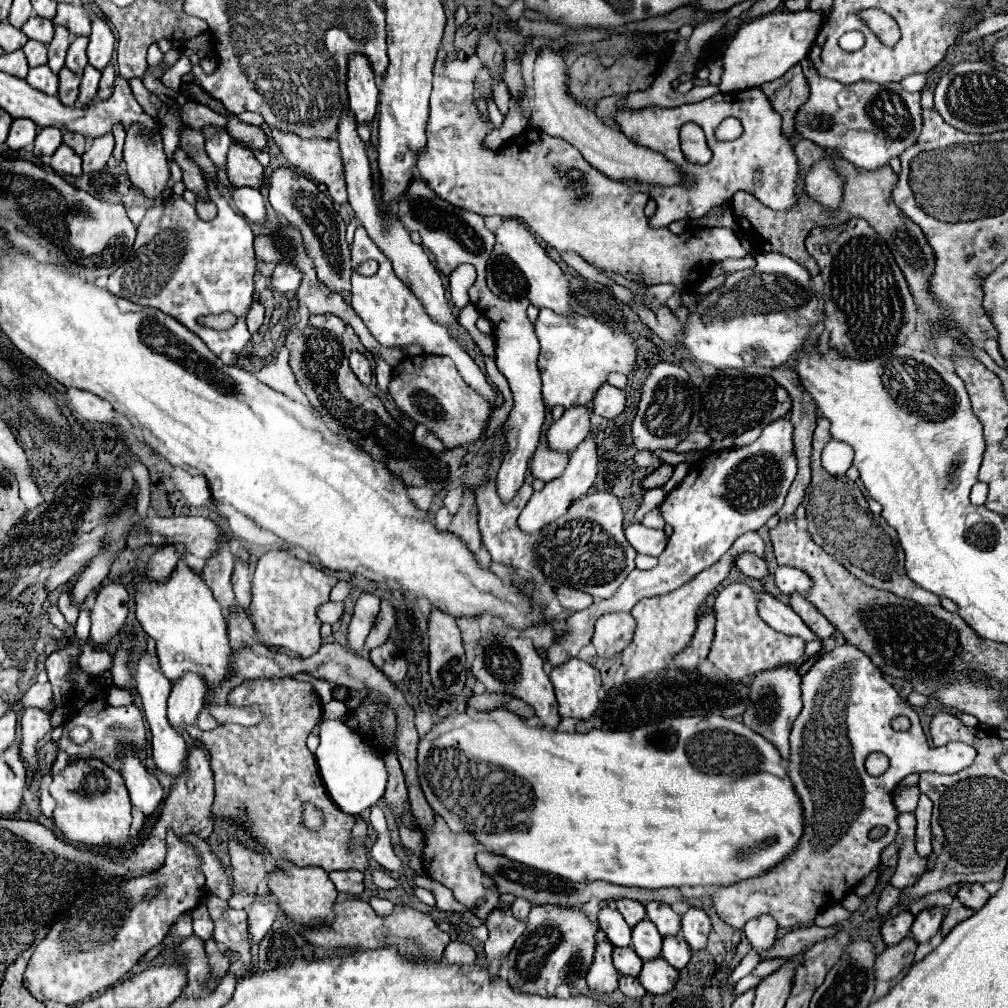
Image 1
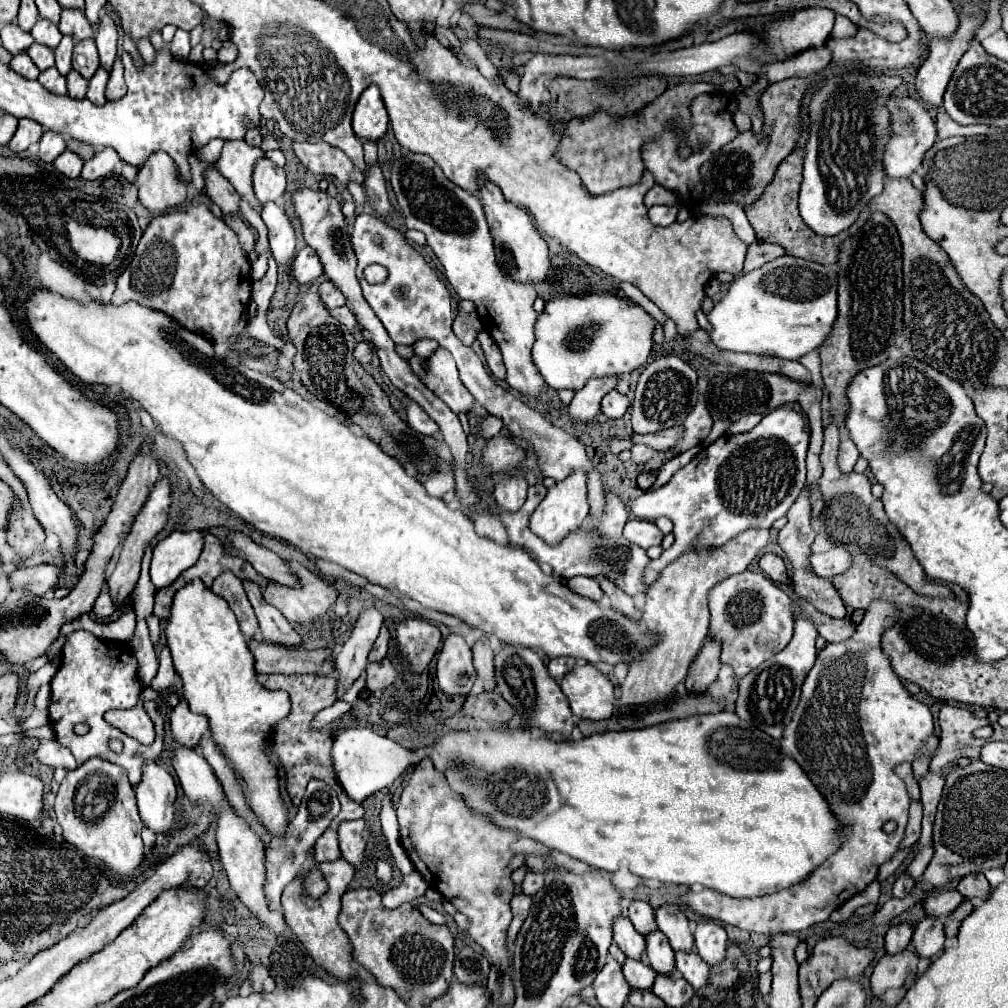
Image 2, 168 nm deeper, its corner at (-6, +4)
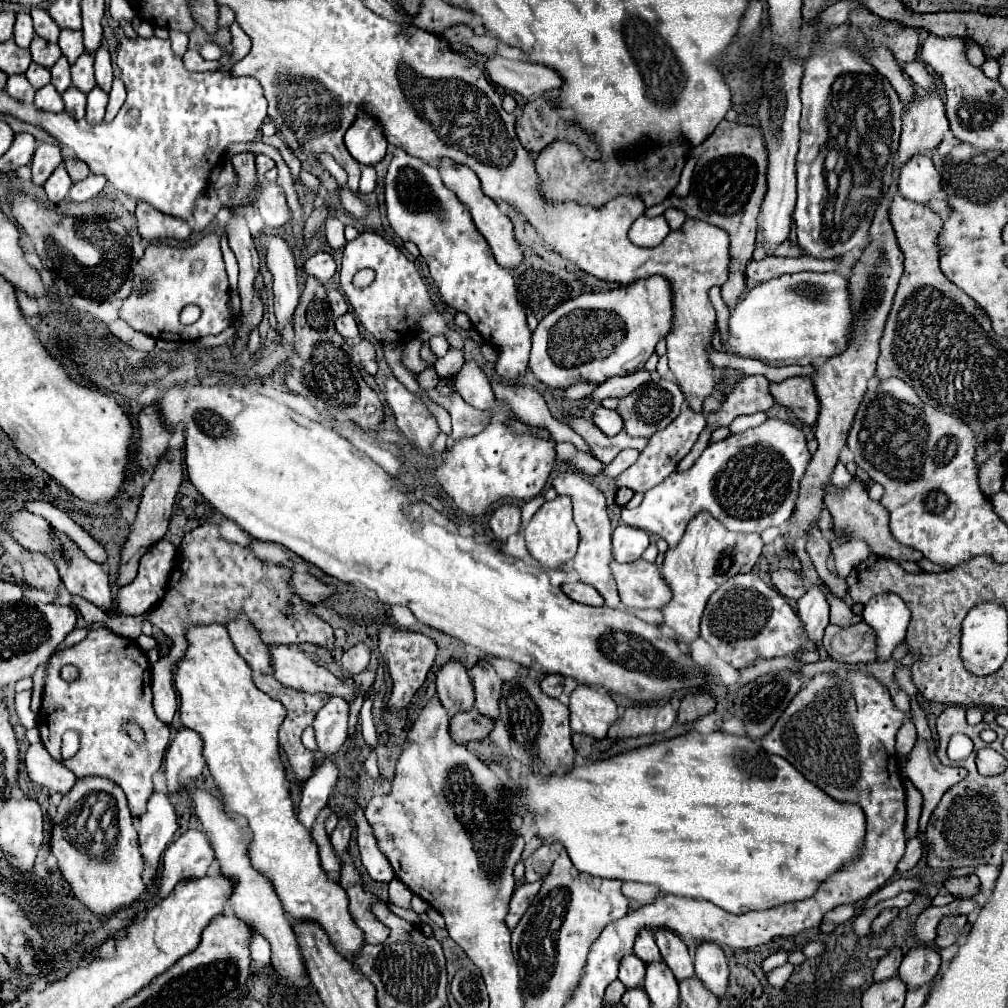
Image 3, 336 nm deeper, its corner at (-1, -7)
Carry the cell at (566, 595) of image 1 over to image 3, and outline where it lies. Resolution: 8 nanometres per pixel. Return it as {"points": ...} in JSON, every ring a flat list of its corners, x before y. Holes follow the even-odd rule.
{"points":[[580,581,562,585,562,591,564,591,572,601,578,601,578,603,584,603,584,605,592,605,592,607,602,607,602,605,604,605,602,595,600,595,594,587,586,585,586,583,580,583]]}

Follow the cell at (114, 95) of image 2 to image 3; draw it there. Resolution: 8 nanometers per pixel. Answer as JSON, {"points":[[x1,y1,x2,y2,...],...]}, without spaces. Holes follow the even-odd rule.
{"points":[[114,79,112,91,110,91,110,101,108,101,108,107,106,107,106,121,112,121,116,117,116,113,124,105,124,99,126,99,124,83,122,83,122,79]]}

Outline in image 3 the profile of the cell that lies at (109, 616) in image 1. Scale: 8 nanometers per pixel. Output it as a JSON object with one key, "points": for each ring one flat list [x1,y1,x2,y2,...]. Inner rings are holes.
{"points":[[180,449,174,451,176,455,176,461,174,463,166,463,164,459,158,463,150,483,146,485,144,489,144,495,142,495,142,501,140,501,140,507,138,507,138,515,136,515,136,521,132,523,130,527,130,533,128,533,128,539,126,543,122,545,122,561,120,561,120,569,118,569,118,579,116,579,116,585,118,587,124,587,126,583,134,581,134,575,138,573,138,563,140,563,140,557,152,547,152,543,158,543,166,529,168,529,168,521,172,517,172,507,174,507,174,499,176,499,176,493,178,493,178,487,182,483,182,467,180,467]]}

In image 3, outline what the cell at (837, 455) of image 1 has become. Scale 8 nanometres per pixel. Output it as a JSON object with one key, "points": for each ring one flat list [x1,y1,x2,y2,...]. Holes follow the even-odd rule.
{"points":[[838,461,838,465,834,467,834,475,830,479,830,483,834,483,836,487,846,487,852,481,852,475,846,471,846,465,842,461]]}

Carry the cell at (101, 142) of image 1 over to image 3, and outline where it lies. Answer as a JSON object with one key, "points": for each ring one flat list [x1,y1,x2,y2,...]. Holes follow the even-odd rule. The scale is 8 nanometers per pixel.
{"points":[[88,175,86,179,82,179,82,181,78,181,78,183,72,185,70,199,76,201,76,203,88,201,88,199,96,197,102,191,104,185,106,185,106,177,104,175]]}

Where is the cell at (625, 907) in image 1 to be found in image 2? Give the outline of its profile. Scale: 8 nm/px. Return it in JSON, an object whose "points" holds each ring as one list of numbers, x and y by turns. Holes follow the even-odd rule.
{"points":[[631,902,629,906,629,920,633,922,635,930,643,936,651,934,657,930,657,924,655,924,655,916,653,916,653,908,647,904,647,902]]}

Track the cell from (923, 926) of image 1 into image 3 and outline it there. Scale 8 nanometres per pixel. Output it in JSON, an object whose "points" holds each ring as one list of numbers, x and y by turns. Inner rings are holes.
{"points":[[932,945,912,947,900,965,900,979,906,987,914,989,924,983,930,983,940,967,940,955]]}

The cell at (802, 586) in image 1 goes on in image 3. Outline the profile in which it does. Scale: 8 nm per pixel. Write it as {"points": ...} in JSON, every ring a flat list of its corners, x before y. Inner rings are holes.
{"points":[[852,539,852,541,848,541,848,543,840,545,840,547,834,547,832,549,832,571,838,577,846,579,848,573,854,567,858,567,868,555,870,555,870,549,860,539]]}

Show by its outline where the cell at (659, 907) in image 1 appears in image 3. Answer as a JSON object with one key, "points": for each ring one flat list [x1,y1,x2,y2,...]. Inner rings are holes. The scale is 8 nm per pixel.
{"points":[[658,929,654,933,654,937,656,937,656,945,660,949,660,955,666,961,666,965,672,969,672,973,678,979,692,977,694,975,694,963,688,955,686,945,682,943,682,939,668,929]]}

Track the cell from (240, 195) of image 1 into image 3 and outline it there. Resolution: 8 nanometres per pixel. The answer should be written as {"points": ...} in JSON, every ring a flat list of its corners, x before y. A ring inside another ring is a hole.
{"points":[[270,235,266,267,274,277,274,313,278,327,290,327,300,289,296,283,296,259,292,247,280,235]]}

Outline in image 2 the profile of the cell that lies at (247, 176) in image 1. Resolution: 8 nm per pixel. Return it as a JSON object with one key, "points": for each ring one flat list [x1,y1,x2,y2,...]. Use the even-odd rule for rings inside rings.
{"points":[[259,160,255,164,255,176,253,176,253,188,255,196,261,204,277,202,285,194,285,170,277,168,271,160]]}

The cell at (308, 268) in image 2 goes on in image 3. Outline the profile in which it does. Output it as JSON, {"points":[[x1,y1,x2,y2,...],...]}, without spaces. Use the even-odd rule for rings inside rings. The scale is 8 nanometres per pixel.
{"points":[[316,253,304,261,302,271,310,277,316,277,320,283,326,283,336,273,336,263,330,253]]}

